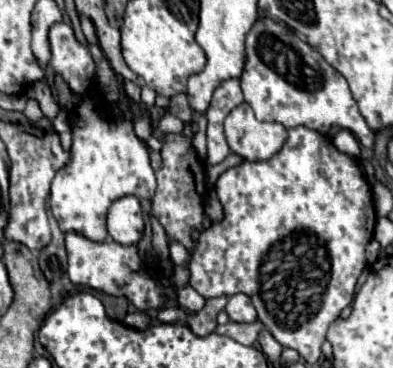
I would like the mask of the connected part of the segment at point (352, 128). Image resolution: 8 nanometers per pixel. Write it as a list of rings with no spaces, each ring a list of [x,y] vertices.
[[[268,17],[256,19],[244,45],[246,61],[240,83],[244,101],[254,109],[256,119],[282,123],[286,129],[302,125],[322,135],[326,135],[330,127],[340,127],[350,131],[364,147],[374,145],[374,133],[360,115],[346,79],[328,65],[314,47]]]

